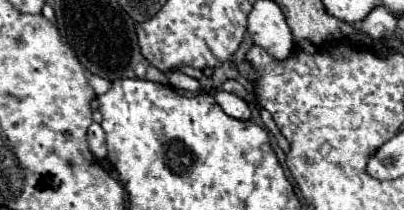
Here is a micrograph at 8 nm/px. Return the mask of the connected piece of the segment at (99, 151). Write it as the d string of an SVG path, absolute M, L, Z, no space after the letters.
M92 123L88 127L88 145L90 145L90 151L94 153L96 159L106 157L106 139L104 139L104 131L98 123Z

